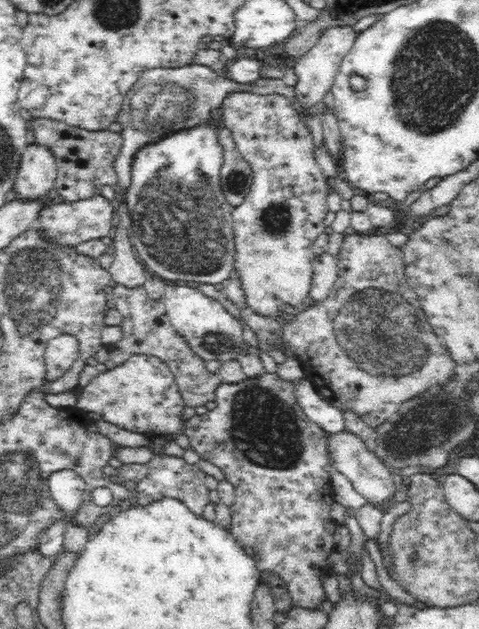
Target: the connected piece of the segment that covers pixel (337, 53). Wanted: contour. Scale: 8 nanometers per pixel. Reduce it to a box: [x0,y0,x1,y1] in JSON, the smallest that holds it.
[290,27,358,113]

